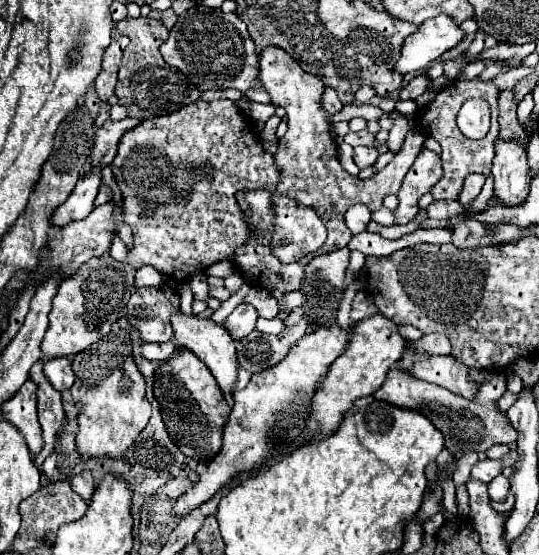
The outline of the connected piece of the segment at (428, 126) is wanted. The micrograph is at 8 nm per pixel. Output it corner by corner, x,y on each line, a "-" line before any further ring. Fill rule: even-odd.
471,79
471,81
455,81
453,85
449,85
447,89
439,91
435,101
427,107
419,107
417,115
421,119
421,127
427,131
429,137
437,139
443,147
443,153
441,153
441,163
443,163
443,177
441,181
433,187
433,195
435,199
457,199
459,193
461,193
461,187
463,187
463,179
465,175
469,173
483,173
483,175
489,175
489,169
491,169
491,161
493,161
493,141
497,139
497,133
499,133
499,123
497,123
497,87
491,83
491,81
479,81
479,79
-
471,97
481,97
485,99
490,105
491,120
490,129
487,133
487,137
479,139
479,141
473,141
473,139
467,139
457,123
455,123
455,117
457,117
457,111
459,107
463,105
463,101
471,99

